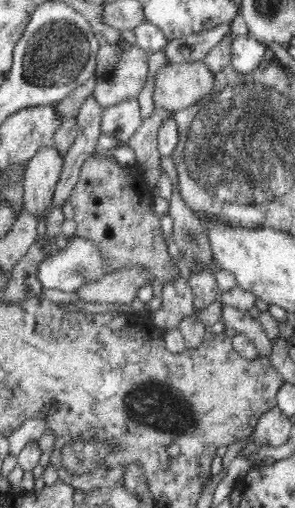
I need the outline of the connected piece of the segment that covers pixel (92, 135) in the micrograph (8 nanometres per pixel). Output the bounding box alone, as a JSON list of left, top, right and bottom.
[50,95,103,212]

